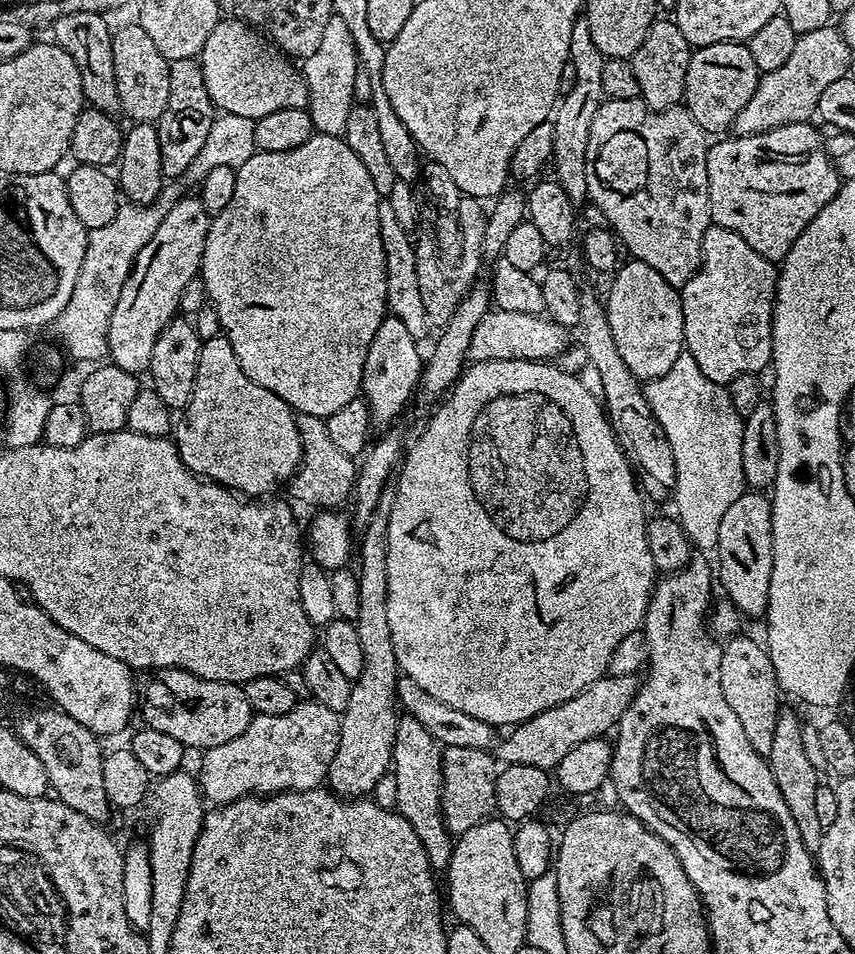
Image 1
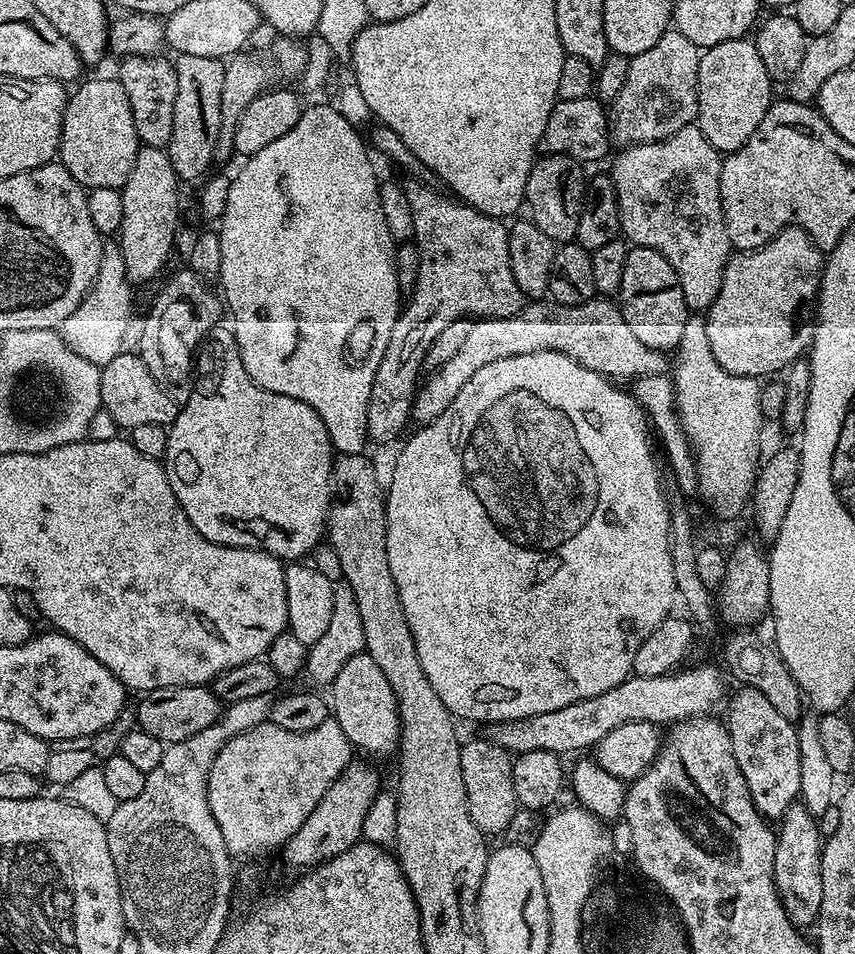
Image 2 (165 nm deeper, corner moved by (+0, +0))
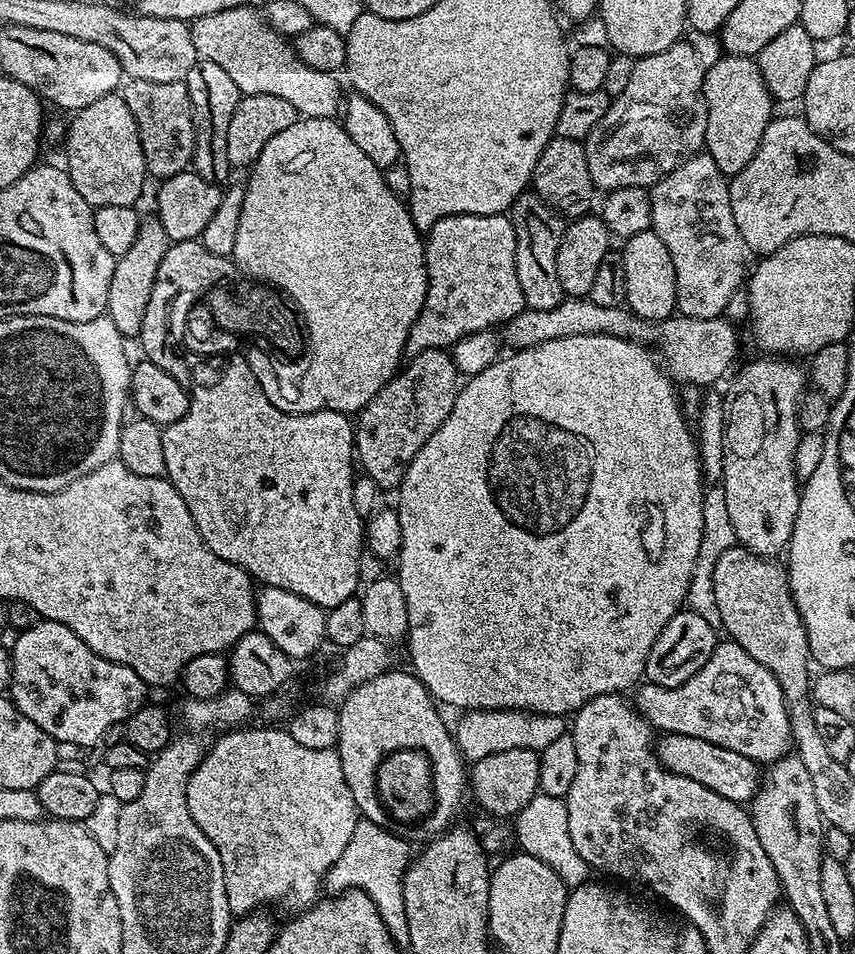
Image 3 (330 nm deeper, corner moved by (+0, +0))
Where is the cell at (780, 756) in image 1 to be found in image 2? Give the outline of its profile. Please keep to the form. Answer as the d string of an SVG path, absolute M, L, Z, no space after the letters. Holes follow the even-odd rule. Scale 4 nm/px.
M800 802L790 805L778 822L774 850L774 886L790 922L801 930L811 929L815 925L822 906L821 847L822 837L817 817L812 816Z

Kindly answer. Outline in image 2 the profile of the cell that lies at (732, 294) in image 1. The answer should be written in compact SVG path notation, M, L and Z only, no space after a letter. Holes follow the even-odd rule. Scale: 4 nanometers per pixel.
M795 226L784 228L761 248L733 251L722 274L722 290L718 290L718 298L714 298L704 316L706 338L710 338L710 350L714 350L714 358L718 358L722 370L739 376L772 378L775 372L783 373L789 364L801 359L811 349L814 305L820 295L820 273L824 271L824 262L821 249Z

